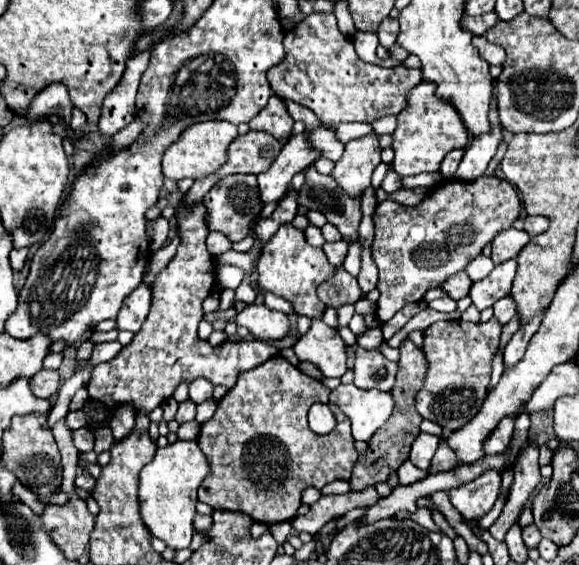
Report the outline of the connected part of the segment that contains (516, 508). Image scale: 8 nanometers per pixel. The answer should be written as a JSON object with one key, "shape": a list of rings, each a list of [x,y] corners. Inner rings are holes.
{"shape":[[[527,444],[525,452],[517,458],[515,464],[515,482],[509,490],[505,508],[501,512],[501,516],[495,520],[495,524],[489,528],[491,536],[497,540],[503,540],[507,530],[517,524],[519,514],[523,510],[523,504],[527,502],[527,498],[531,496],[531,492],[537,488],[537,484],[541,482],[541,474],[539,474],[539,462],[537,462],[539,450],[535,444]]]}

